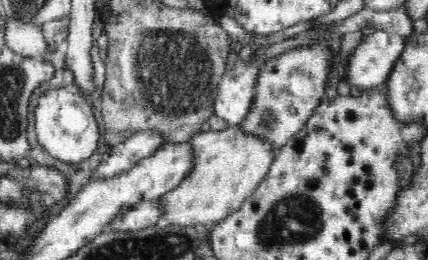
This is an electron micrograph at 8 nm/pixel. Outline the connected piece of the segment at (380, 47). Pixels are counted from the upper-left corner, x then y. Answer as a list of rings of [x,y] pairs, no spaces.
[[[382,30],[374,32],[363,37],[347,61],[344,80],[352,87],[369,88],[386,84],[406,48],[408,39],[404,36]]]

